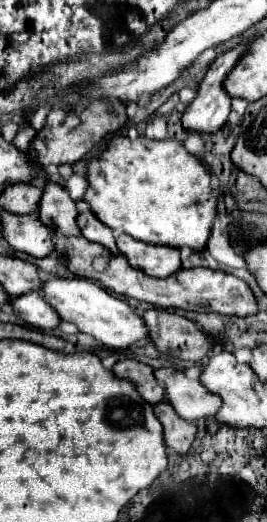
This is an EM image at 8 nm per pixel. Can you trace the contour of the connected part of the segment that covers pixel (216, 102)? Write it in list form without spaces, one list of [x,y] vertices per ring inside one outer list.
[[[239,44],[235,50],[219,56],[203,76],[195,100],[185,108],[181,124],[189,132],[215,134],[219,132],[229,116],[231,98],[223,90],[223,80],[237,60],[247,50],[247,44]]]

